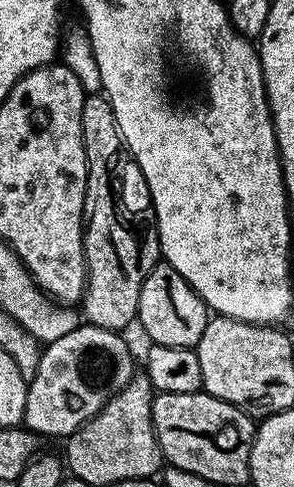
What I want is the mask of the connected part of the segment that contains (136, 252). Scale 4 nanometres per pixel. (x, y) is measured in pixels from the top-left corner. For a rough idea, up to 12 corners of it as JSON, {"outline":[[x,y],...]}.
{"outline":[[88,95],[82,135],[82,317],[124,331],[140,312],[140,225],[120,198],[114,107]]}

